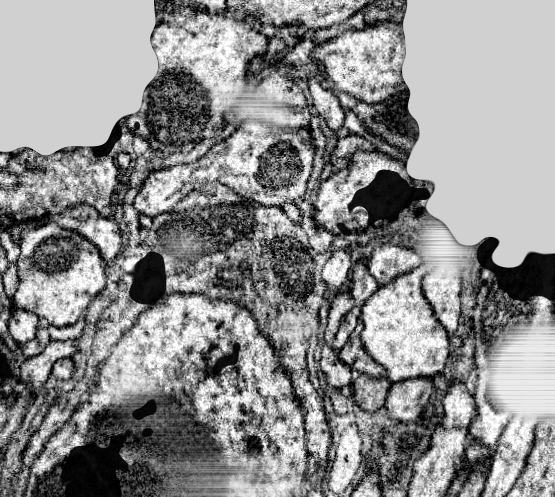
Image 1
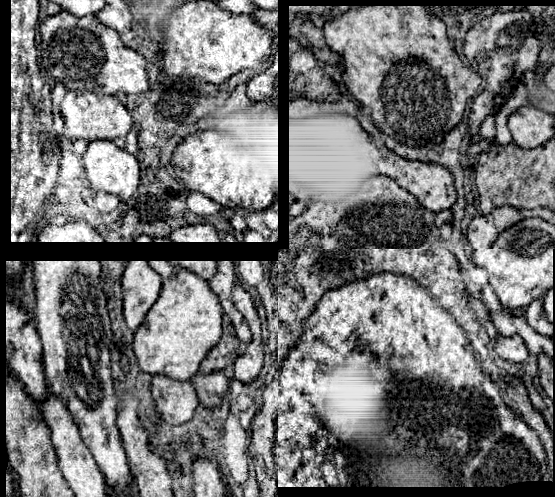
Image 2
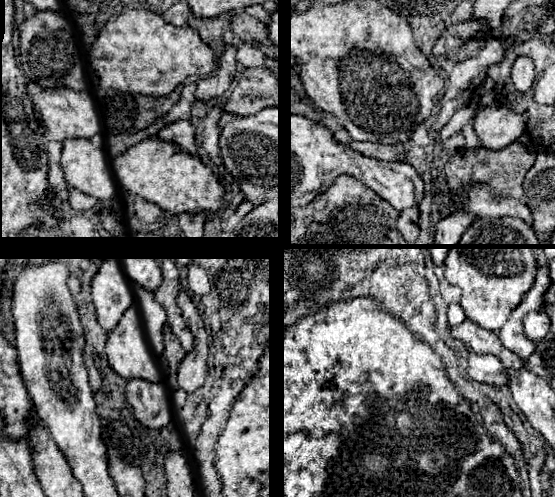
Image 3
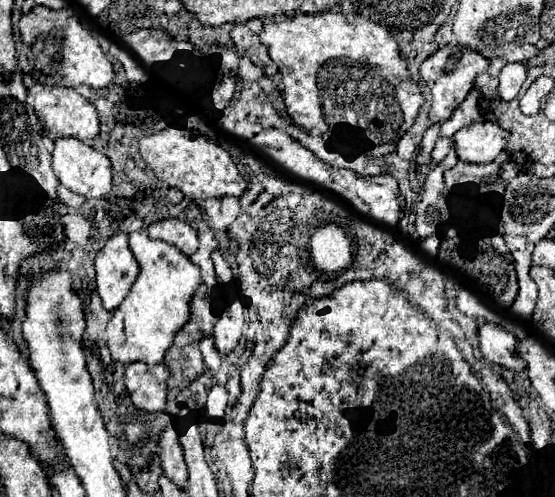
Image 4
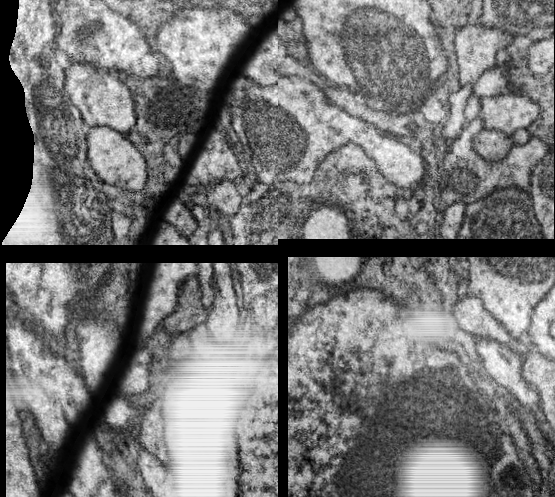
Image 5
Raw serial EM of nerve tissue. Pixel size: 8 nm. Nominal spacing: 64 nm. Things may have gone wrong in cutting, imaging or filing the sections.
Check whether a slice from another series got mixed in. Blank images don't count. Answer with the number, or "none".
none

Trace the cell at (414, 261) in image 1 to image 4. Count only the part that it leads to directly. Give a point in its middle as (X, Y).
(174, 232)

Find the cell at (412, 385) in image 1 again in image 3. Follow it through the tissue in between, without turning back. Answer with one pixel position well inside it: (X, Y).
(151, 402)

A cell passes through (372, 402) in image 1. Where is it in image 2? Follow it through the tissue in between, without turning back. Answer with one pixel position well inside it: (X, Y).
(210, 389)

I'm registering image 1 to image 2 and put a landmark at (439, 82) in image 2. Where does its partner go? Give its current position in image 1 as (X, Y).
(155, 86)

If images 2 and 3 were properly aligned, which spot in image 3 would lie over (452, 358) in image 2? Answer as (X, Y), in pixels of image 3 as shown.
(428, 381)

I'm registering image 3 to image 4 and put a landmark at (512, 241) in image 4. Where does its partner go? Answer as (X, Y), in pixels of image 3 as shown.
(533, 221)

